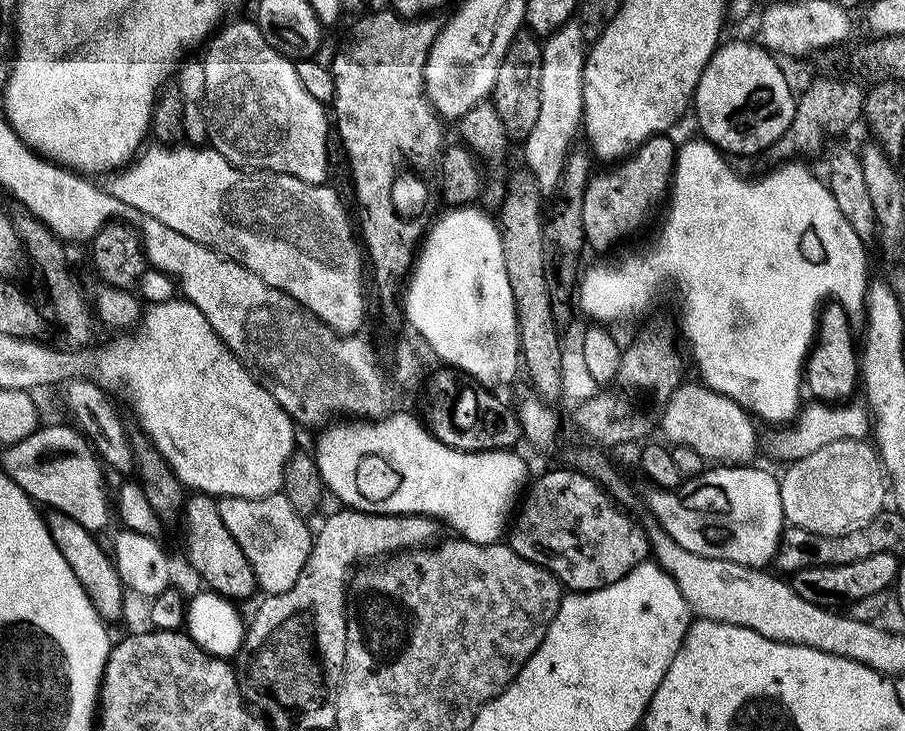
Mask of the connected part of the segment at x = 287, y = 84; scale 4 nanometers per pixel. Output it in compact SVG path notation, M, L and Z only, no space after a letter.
M248 19L227 24L207 41L202 52L206 70L204 117L208 144L236 167L282 173L311 184L325 183L329 179L328 132L330 136L330 116L325 105L303 88L295 63L266 42L255 22Z

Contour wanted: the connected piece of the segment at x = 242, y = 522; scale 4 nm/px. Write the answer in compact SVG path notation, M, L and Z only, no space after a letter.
M283 494L262 498L226 496L219 505L226 530L230 530L254 570L257 589L270 596L290 590L290 586L298 582L298 574L302 574L312 553L314 532L311 527L308 529L309 521L297 514Z

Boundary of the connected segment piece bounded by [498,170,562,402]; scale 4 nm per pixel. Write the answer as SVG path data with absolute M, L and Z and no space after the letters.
M519 170L506 180L504 197L498 209L498 227L502 238L502 262L506 266L506 278L510 280L510 294L514 294L514 306L516 307L516 325L520 331L520 359L523 371L528 371L528 380L537 397L545 402L559 401L562 394L561 381L561 335L556 334L558 322L552 313L552 304L546 286L546 274L544 263L544 251L542 250L542 230L544 229L544 212L540 199L542 193L534 182L534 178L527 170Z

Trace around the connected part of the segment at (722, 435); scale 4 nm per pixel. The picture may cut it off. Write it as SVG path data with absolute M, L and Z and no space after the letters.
M684 382L667 396L662 406L664 406L664 413L658 416L658 428L659 431L664 431L665 438L663 439L669 445L694 450L706 462L711 462L716 466L751 465L753 463L752 455L756 452L756 424L748 417L749 409L745 405L734 402L717 392L711 392L709 388L699 383Z

